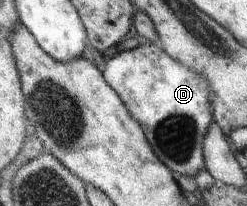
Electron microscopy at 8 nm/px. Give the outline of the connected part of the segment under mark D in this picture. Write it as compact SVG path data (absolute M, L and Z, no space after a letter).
M157 43L141 44L132 50L119 52L107 61L102 74L109 87L117 92L127 111L145 132L153 153L175 174L175 177L195 177L197 171L205 168L204 137L209 124L213 121L213 114L210 104L212 90L204 76L199 76L181 61L169 57Z

